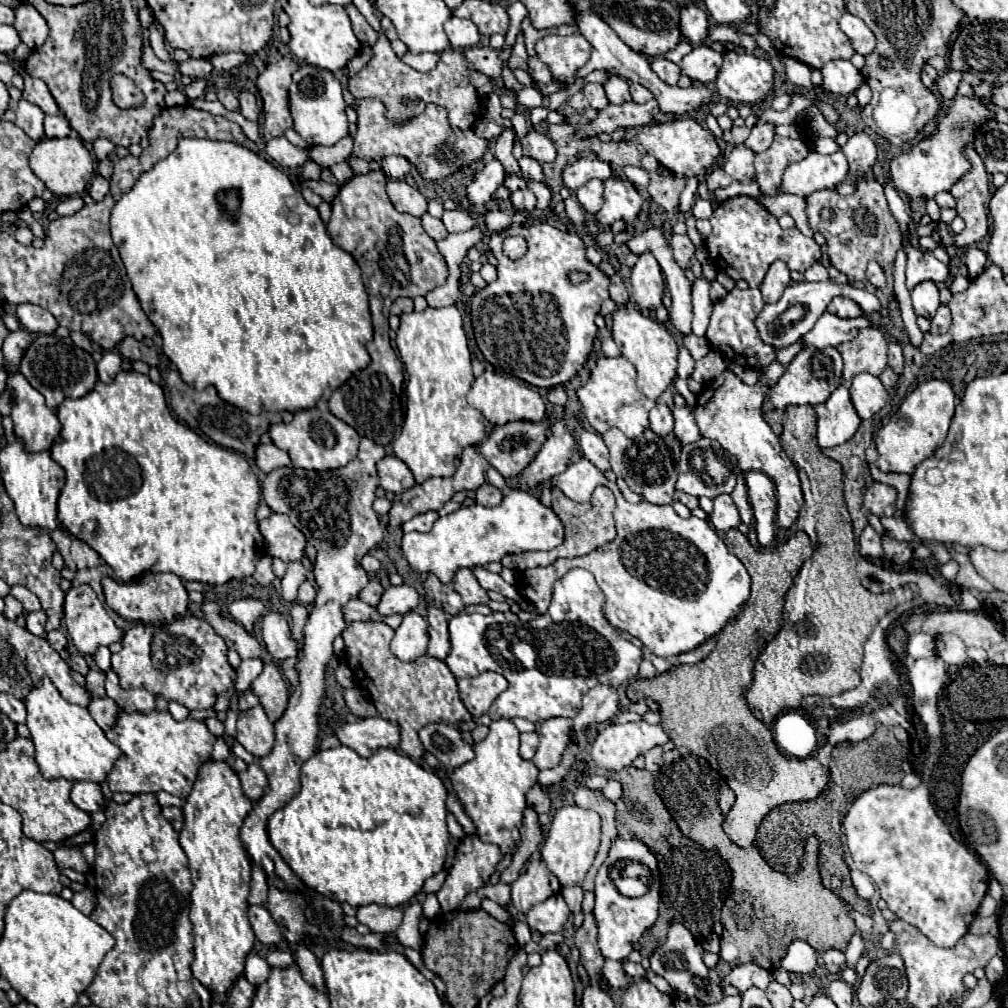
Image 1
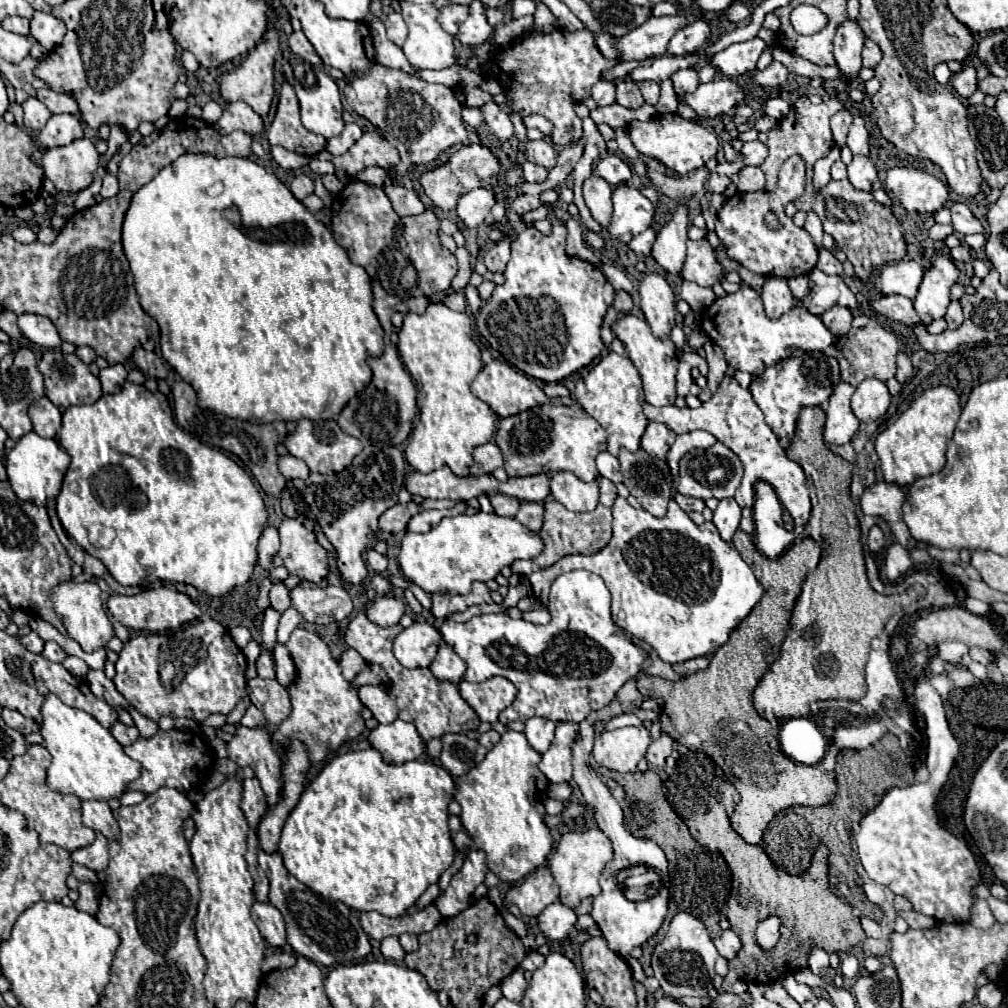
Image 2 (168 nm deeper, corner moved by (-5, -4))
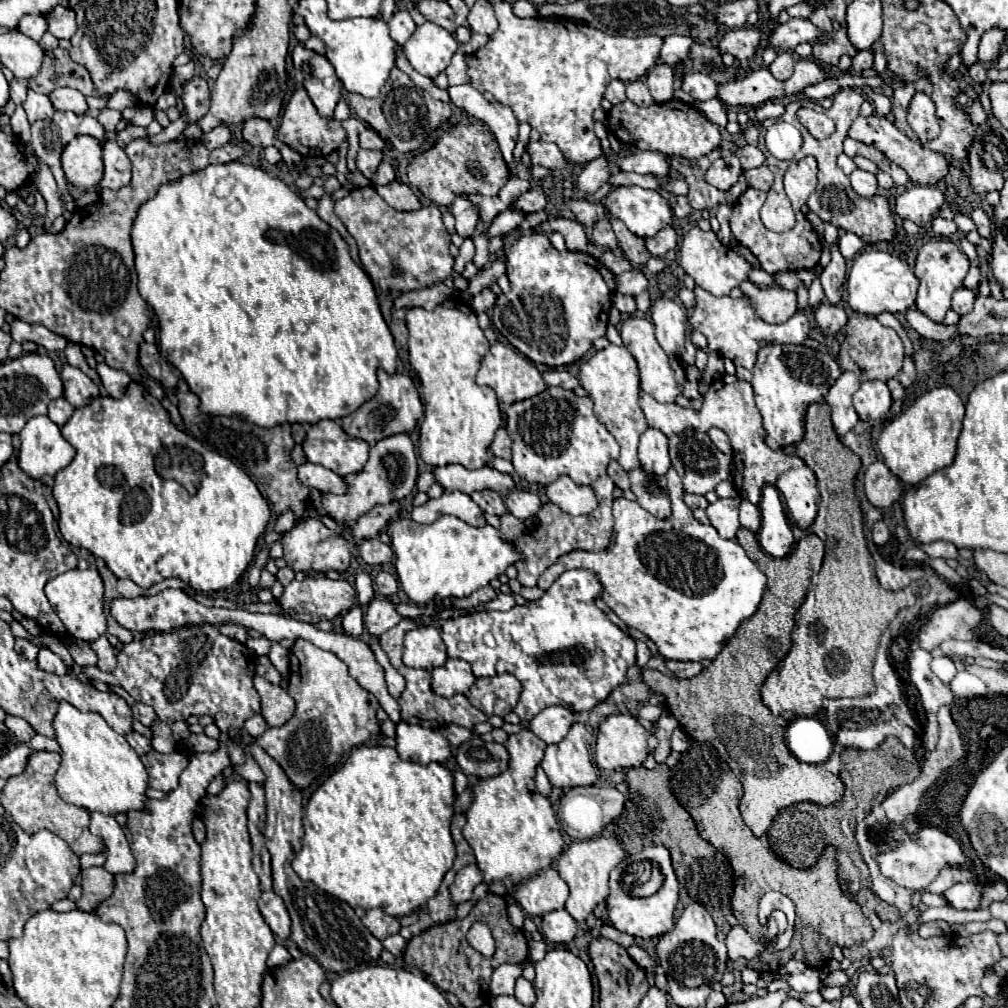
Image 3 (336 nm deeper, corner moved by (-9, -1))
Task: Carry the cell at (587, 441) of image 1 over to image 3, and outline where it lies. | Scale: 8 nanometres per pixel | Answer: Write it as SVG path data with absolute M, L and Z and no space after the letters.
M617 461L609 463L609 477L613 479L613 483L619 489L629 489L629 475L627 475L627 471Z

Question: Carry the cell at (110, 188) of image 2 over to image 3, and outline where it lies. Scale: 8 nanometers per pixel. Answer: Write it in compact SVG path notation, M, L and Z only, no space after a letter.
M115 139L105 141L103 163L105 163L105 175L99 183L101 189L121 189L131 181L131 161L125 149L121 149Z

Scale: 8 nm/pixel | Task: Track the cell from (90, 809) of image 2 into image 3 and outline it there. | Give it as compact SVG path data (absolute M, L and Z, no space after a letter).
M91 813L89 829L93 835L99 835L105 843L107 861L103 867L109 873L113 873L113 875L131 873L135 869L135 857L129 851L129 843L125 839L125 833L113 817L101 815L101 813Z

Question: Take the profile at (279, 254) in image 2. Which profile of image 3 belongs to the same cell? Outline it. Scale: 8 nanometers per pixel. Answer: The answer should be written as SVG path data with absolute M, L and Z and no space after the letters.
M233 161L233 163L225 163L225 165L209 165L205 171L197 171L197 173L193 173L193 175L185 175L185 177L181 177L181 181L177 181L177 183L161 185L159 191L157 191L157 195L155 195L153 199L149 199L149 201L139 209L137 219L135 219L135 223L133 223L133 233L131 233L131 237L133 237L135 267L137 267L137 273L139 273L139 283L137 283L139 293L141 293L141 297L153 307L153 311L155 311L155 315L157 315L157 319L159 319L159 351L161 351L161 355L165 355L165 359L183 375L183 379L187 381L189 389L199 397L199 401L201 401L201 411L205 411L207 415L215 415L215 417L217 417L217 415L225 415L225 417L237 415L237 417L241 417L243 421L249 421L249 423L255 423L255 425L267 427L267 429L269 429L269 427L275 427L275 425L283 425L283 423L301 423L301 425L303 425L303 423L311 423L311 425L313 425L313 423L319 423L319 421L323 421L323 419L337 421L337 419L343 419L345 415L353 413L357 407L361 407L361 403L369 401L369 399L377 393L377 369L379 369L379 367L385 369L389 375L395 373L395 369L397 369L397 347L395 347L393 335L391 335L391 331L389 331L389 327L387 327L383 315L381 315L379 301L377 301L377 293L375 293L375 289L373 289L373 283L371 283L369 275L351 259L351 255L349 255L349 245L345 243L345 239L343 239L333 227L329 227L323 219L319 219L319 215L317 215L313 209L309 209L309 207L305 205L305 201L303 201L295 191L291 191L281 179L267 175L263 169L257 169L257 167L251 167L251 165L243 165L243 163L239 163L239 161Z

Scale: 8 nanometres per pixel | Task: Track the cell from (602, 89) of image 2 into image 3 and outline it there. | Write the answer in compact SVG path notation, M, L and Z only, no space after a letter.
M611 81L609 85L607 85L607 89L605 89L605 97L615 105L615 103L621 103L621 101L625 101L627 97L625 97L625 83L623 81Z

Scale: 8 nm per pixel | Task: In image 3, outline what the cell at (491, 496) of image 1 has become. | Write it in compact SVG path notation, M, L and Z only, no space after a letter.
M513 489L505 497L505 507L511 515L525 521L525 519L537 515L537 511L541 509L541 499L537 493L531 493L525 489Z

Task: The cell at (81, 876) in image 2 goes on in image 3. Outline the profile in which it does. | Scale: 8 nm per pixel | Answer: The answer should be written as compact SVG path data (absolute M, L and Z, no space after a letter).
M91 867L81 873L83 877L83 895L75 903L79 911L95 911L101 901L105 901L115 889L115 877L105 867Z

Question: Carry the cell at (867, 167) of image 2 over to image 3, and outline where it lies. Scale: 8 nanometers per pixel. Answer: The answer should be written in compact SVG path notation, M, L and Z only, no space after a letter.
M855 169L849 179L851 179L851 187L861 197L873 197L877 193L877 179L875 179L875 175L871 175L867 171L861 171L861 169Z

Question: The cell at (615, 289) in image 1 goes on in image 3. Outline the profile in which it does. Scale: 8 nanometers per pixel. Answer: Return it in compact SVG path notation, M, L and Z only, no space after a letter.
M615 293L613 297L613 305L621 311L621 313L627 313L627 315L633 315L637 311L635 307L635 299L631 295L623 295L623 293Z

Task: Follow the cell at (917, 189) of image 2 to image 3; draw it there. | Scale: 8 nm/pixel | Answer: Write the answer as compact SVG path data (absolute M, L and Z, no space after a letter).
M911 185L895 199L895 213L901 219L909 219L917 225L925 225L937 215L943 203L945 203L945 195L937 187Z

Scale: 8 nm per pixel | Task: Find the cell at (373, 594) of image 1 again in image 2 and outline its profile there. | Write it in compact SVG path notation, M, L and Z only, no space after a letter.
M375 574L375 576L371 578L369 588L375 592L375 596L387 596L387 594L391 592L391 586L389 586L387 578L385 578L385 576L381 576L381 574Z

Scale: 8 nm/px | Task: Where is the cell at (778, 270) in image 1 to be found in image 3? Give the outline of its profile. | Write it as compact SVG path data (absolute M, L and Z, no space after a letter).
M751 281L739 285L739 289L751 299L755 313L767 323L785 323L797 311L797 297L783 287L761 289Z

